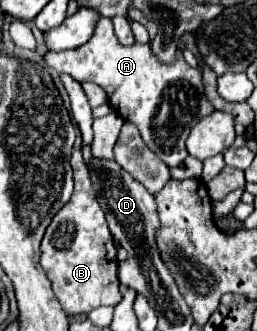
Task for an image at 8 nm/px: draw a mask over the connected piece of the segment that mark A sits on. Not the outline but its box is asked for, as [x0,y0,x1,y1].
[44,18,214,166]

